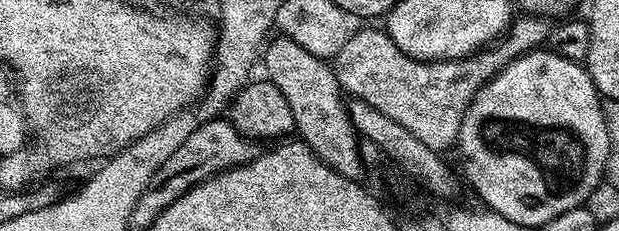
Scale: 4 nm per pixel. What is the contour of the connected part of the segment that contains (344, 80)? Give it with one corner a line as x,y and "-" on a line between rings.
519,16
511,20
509,29
497,41
477,53
461,57
459,61
412,59
404,55
404,51
400,51
381,28
351,32
344,47
332,58
334,78
343,94
351,93
349,96
353,100
376,107
380,115
388,115
388,119
400,123
400,127
420,139
420,143
445,151
458,141
464,115
480,87
491,81
509,61
545,46
551,22
539,16

